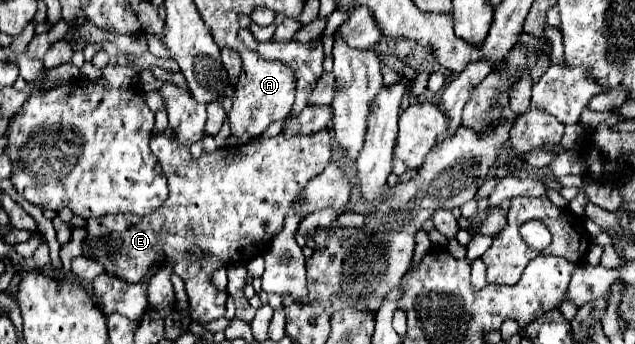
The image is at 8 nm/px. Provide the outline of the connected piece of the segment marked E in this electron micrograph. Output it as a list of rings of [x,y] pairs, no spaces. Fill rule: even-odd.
[[[167,128],[161,134],[151,138],[151,152],[157,156],[159,164],[167,168],[169,182],[169,198],[167,202],[147,216],[135,214],[111,214],[101,218],[87,220],[87,240],[95,240],[93,260],[103,264],[107,274],[115,274],[127,282],[139,282],[143,274],[147,274],[153,266],[163,266],[173,260],[175,274],[187,274],[187,292],[191,318],[197,322],[209,322],[225,316],[225,300],[227,292],[219,292],[211,276],[219,268],[227,268],[235,262],[249,262],[251,258],[263,254],[271,240],[281,232],[285,212],[291,208],[291,202],[303,190],[309,178],[317,176],[325,170],[327,162],[331,162],[331,136],[327,130],[311,134],[311,136],[283,136],[277,134],[273,138],[261,136],[241,146],[219,148],[213,154],[203,152],[197,160],[191,156],[187,146],[179,146],[175,132]],[[199,246],[203,256],[193,256],[189,250]]]

